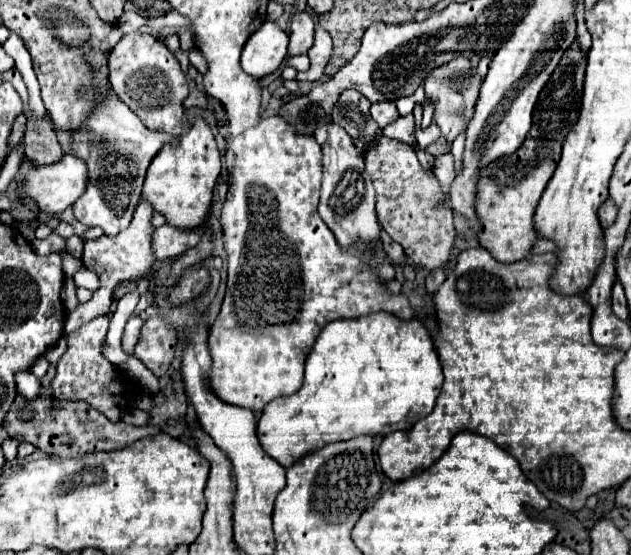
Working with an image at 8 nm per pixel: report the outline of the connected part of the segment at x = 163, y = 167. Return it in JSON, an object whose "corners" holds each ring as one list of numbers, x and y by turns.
{"corners":[[195,118,189,132,177,136,177,144,165,144,151,160,143,184,143,196,153,204,157,212,167,218,171,226,185,230,197,228,203,224,211,206,213,188,221,174,219,158,221,154,209,124,203,118]]}

